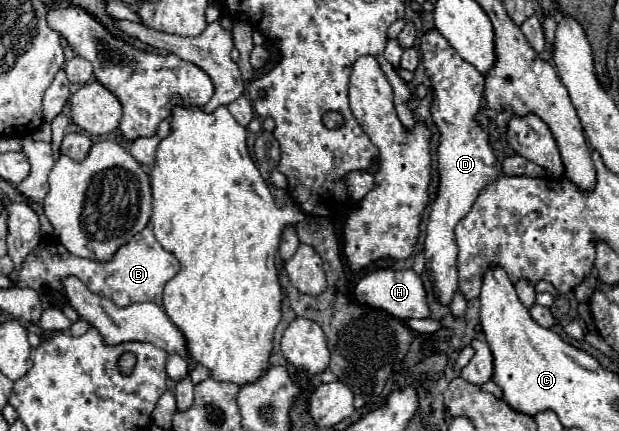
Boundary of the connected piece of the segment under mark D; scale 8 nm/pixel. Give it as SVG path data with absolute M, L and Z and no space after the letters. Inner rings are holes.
M430 29L422 35L420 55L426 75L432 81L434 89L432 107L430 107L432 119L442 133L438 145L440 187L426 227L424 257L426 257L426 273L434 285L438 301L442 305L450 305L458 289L458 275L456 275L458 247L454 239L454 227L472 209L472 203L480 193L480 189L498 177L498 167L496 167L496 155L488 143L488 133L474 119L482 103L484 75L476 71L472 63L464 61L436 29Z

